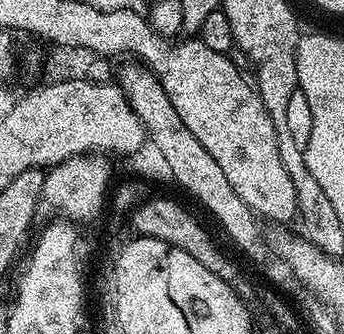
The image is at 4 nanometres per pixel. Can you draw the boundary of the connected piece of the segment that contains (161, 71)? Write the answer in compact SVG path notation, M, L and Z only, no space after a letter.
M145 16L136 18L134 25L138 28L134 33L134 49L142 56L139 58L158 76L168 99L172 99L172 107L176 107L176 115L180 115L180 119L184 119L184 127L188 127L188 131L192 131L192 135L200 139L204 151L208 151L208 155L216 159L228 183L232 183L232 191L236 191L236 195L240 195L240 199L244 199L246 206L259 218L282 221L278 223L293 222L299 216L295 188L292 187L292 181L280 159L276 127L258 97L255 86L242 78L241 71L229 61L231 58L227 54L212 51L212 47L204 47L202 40L182 39L186 41L171 43L167 38L152 32Z

